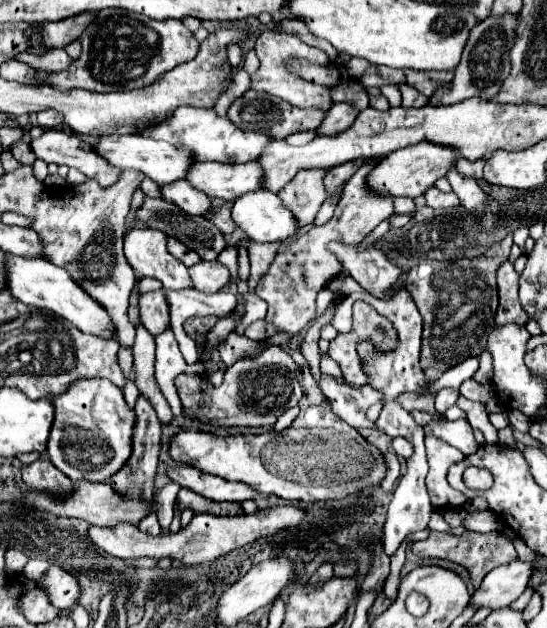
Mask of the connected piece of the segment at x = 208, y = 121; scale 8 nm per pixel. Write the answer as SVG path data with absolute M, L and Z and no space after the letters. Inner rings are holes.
M191 106L177 108L169 122L163 122L159 126L149 126L149 130L145 130L143 136L151 136L155 140L169 140L169 138L179 136L181 144L195 148L197 160L227 162L227 164L245 164L245 162L259 160L269 142L267 134L243 132L227 116L219 118L213 110L201 110L201 108L191 108Z

